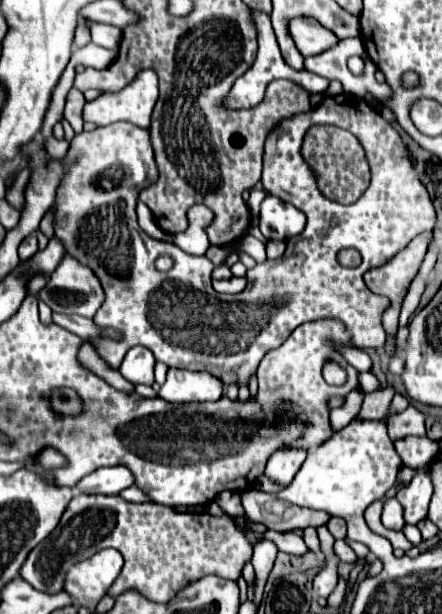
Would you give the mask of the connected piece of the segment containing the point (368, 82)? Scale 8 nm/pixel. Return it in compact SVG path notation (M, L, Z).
M346 38L346 40L340 40L332 50L326 50L324 54L304 58L304 68L308 72L314 72L314 74L324 76L328 80L340 80L348 94L364 96L366 90L370 90L374 96L378 96L378 100L390 98L392 88L388 84L376 82L376 78L374 78L376 68L372 62L366 64L366 72L360 78L356 78L348 70L348 66L346 66L348 58L360 56L364 52L366 52L366 48L364 48L364 42L360 38Z

